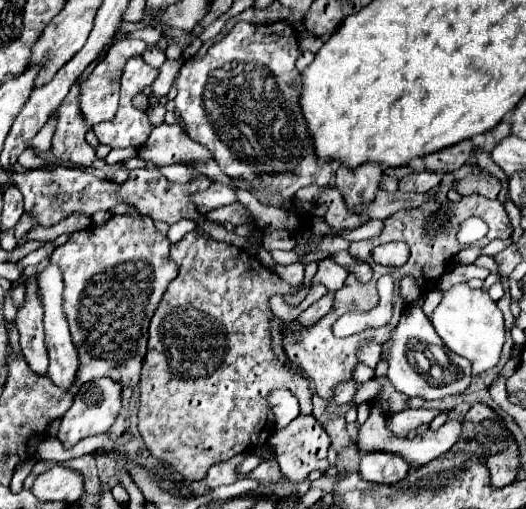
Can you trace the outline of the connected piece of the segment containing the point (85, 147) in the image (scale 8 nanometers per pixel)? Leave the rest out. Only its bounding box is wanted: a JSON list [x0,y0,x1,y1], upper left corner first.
[51,60,105,168]

